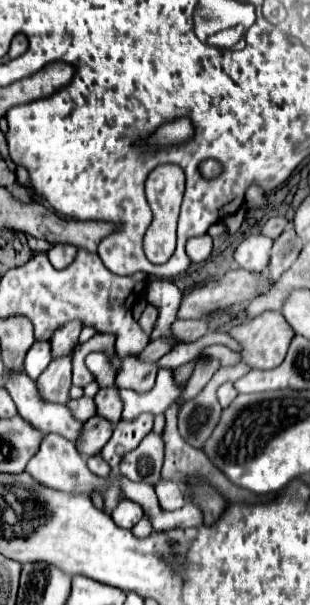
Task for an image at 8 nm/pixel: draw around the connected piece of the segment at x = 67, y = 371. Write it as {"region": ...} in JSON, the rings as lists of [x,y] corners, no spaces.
{"region":[[[71,355],[57,357],[49,363],[49,367],[37,379],[39,393],[47,401],[67,403],[69,387],[71,387]]]}

